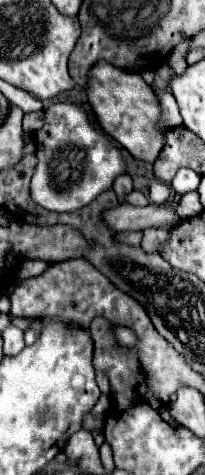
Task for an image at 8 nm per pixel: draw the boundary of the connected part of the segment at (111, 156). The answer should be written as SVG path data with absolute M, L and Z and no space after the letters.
M56 102L48 104L44 112L44 126L34 134L38 164L30 182L30 196L46 210L74 212L110 190L114 178L126 172L126 162L114 140L92 126L82 106Z

